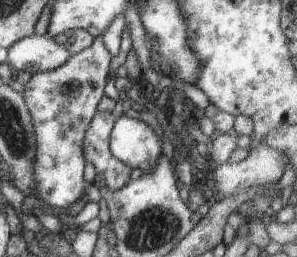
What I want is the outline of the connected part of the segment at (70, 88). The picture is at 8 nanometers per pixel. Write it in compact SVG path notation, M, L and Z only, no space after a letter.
M100 35L95 37L88 48L72 55L67 63L53 71L33 74L25 85L22 98L33 118L37 138L37 157L33 163L37 186L35 197L50 206L68 208L80 200L85 192L83 140L97 111L96 106L104 96L111 59Z

